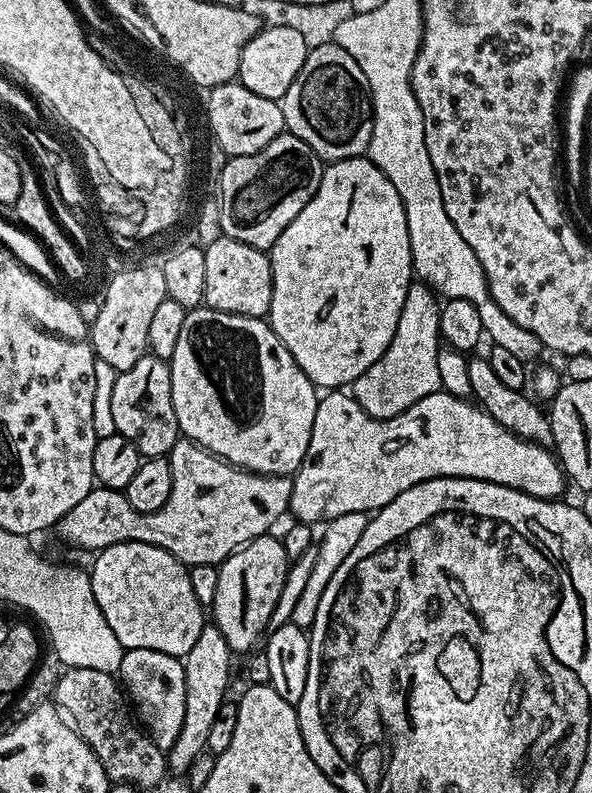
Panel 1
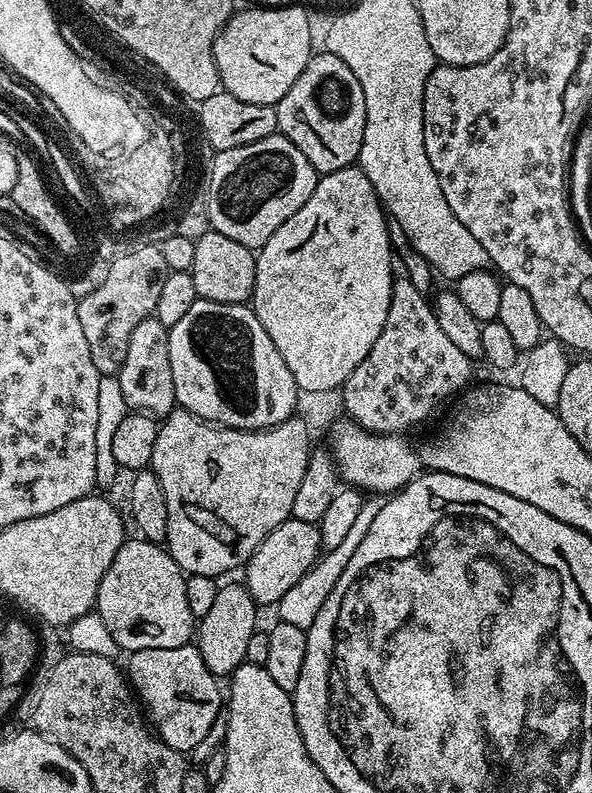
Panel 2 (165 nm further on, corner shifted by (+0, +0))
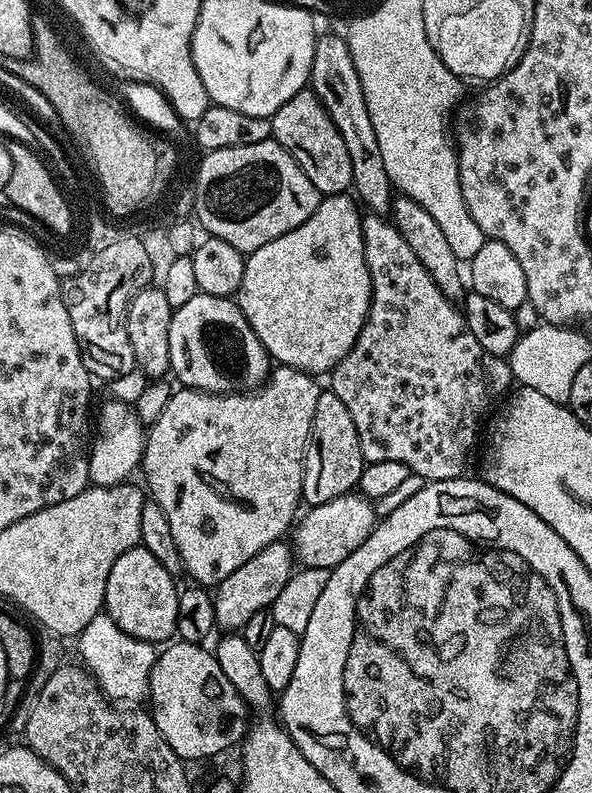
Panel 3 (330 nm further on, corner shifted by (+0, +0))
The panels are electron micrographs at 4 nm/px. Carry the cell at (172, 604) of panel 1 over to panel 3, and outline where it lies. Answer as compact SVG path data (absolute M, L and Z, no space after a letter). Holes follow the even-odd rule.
M143 546L126 550L114 562L110 578L106 578L106 594L103 611L126 634L139 640L148 640L159 645L160 640L168 642L176 636L178 618L178 584L168 573L166 566L150 554Z

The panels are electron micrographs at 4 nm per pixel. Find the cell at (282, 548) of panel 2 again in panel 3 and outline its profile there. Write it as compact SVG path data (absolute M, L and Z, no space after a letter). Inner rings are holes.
M360 494L339 496L325 504L314 504L307 511L295 521L290 539L295 559L306 568L336 568L354 549L362 546L362 542L366 542L378 523L373 501Z

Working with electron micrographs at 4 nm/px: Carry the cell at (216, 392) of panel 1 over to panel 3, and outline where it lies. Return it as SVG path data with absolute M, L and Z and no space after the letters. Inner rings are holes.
M198 295L190 298L186 306L175 309L170 322L170 372L177 376L185 388L199 388L202 392L243 392L255 390L270 371L270 357L262 346L258 334L246 322L235 299L226 296Z

